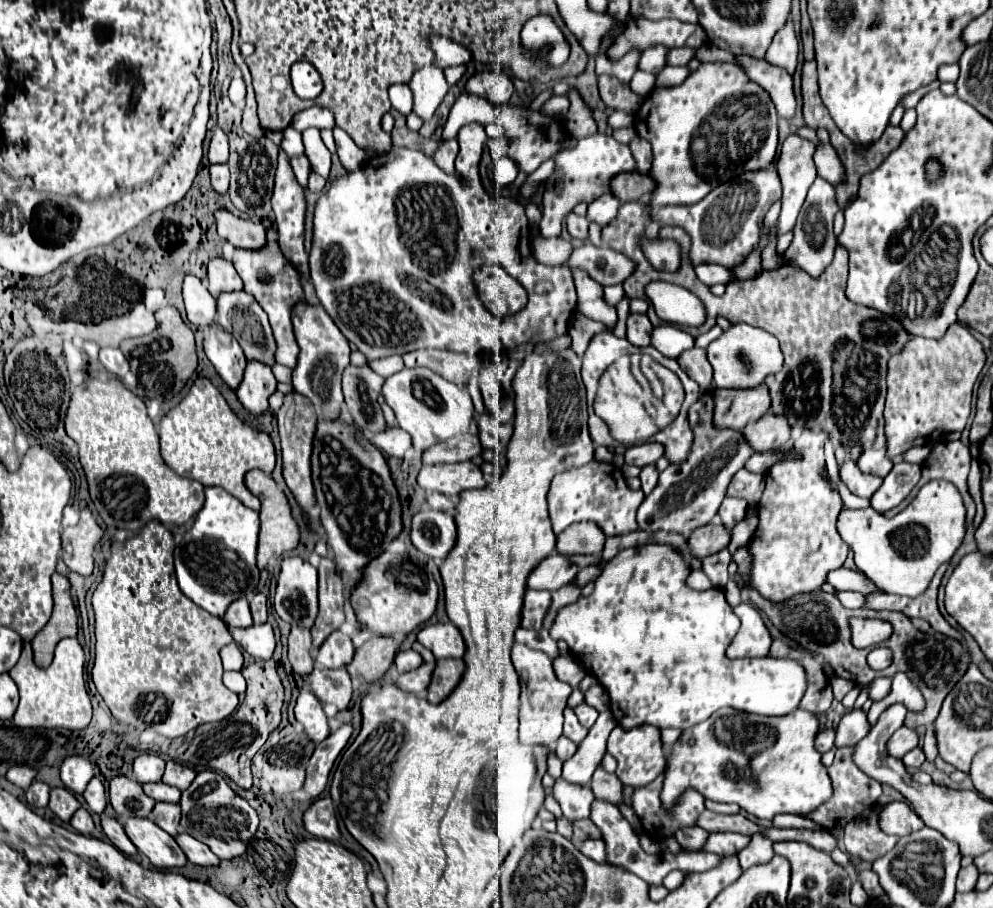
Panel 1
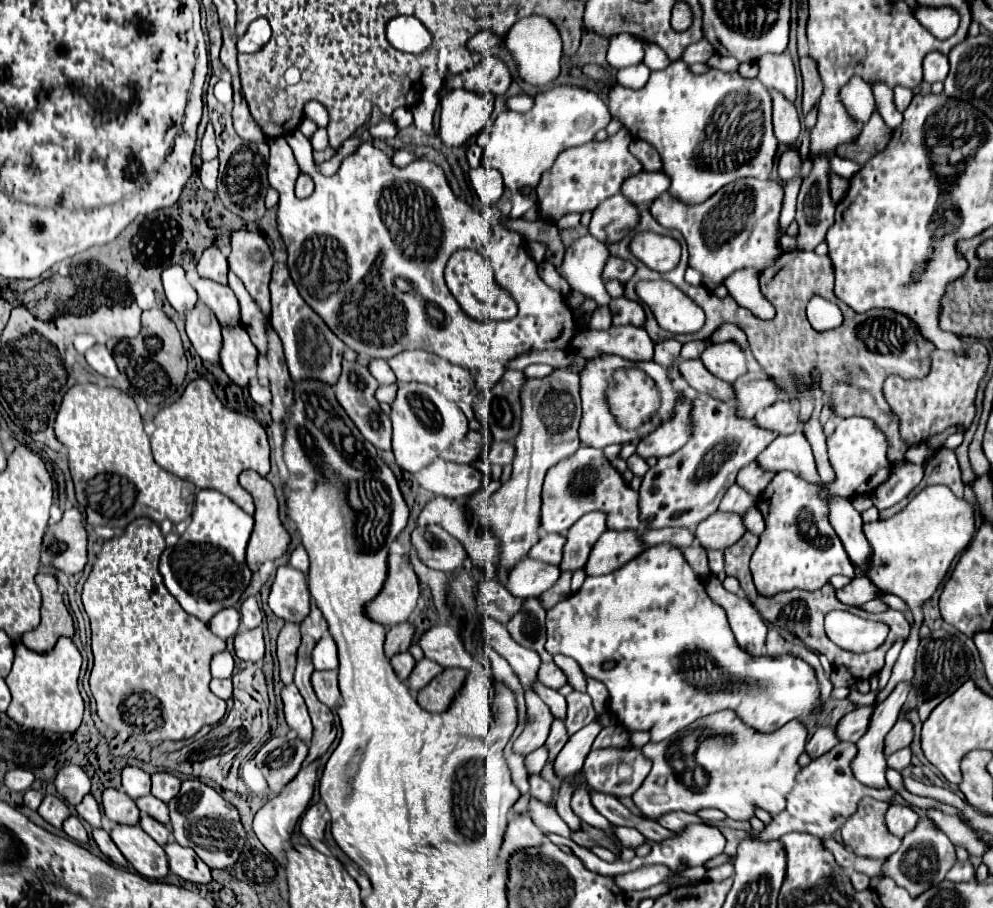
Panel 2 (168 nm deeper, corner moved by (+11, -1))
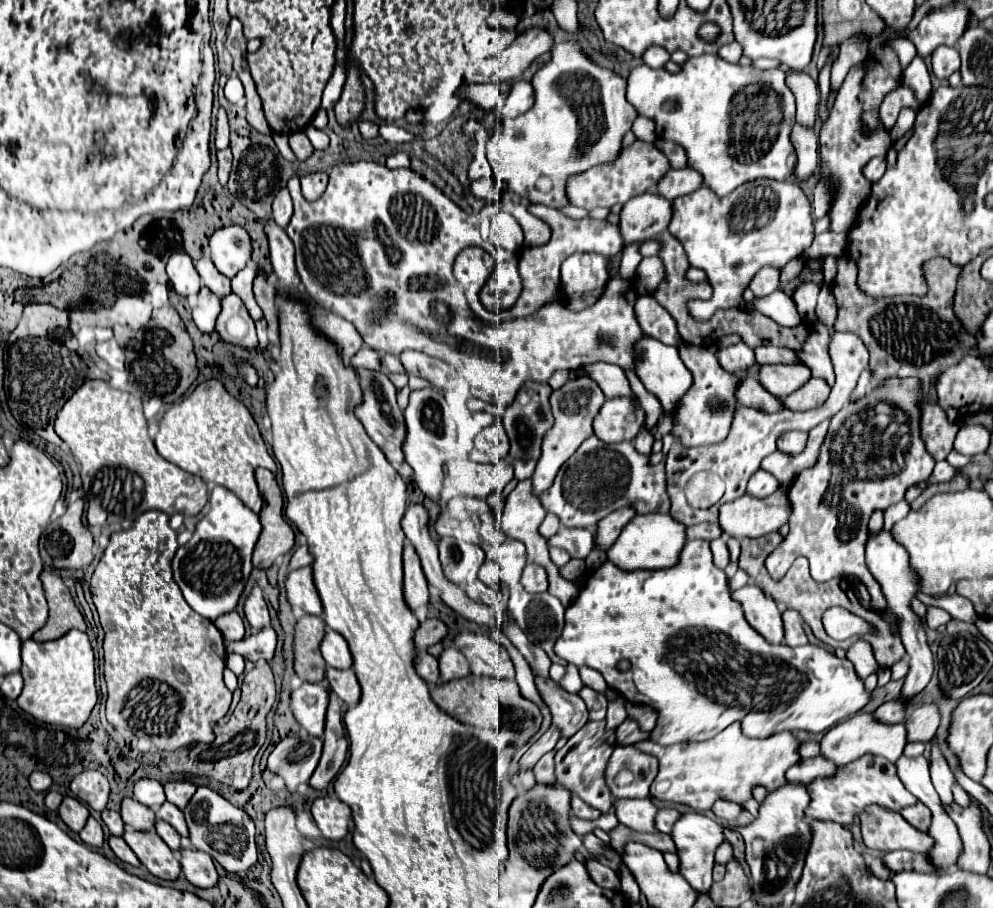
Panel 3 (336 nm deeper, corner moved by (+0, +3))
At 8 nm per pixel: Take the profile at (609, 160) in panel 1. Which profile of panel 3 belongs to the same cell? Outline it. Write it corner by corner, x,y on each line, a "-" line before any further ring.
636,140
632,146
622,148
622,158
618,158
616,164
590,168
590,172
584,172
582,176
576,176
574,180
570,180
566,188
568,188
572,206
580,206
586,210
594,210
598,206
612,208
614,204
626,204
630,198
638,194
652,192
668,170
670,170
670,162
654,144

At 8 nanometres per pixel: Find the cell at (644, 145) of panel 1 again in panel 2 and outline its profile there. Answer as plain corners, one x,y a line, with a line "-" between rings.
633,140
629,144
629,152
643,164
643,170
647,170
647,172
661,170
659,154
655,152
655,148
651,148
651,144
647,144
643,140

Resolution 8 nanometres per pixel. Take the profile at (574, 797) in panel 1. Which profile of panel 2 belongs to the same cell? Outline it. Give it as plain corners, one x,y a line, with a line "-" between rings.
533,774
533,776
529,776
529,782
531,782
531,796
535,796
537,800
541,800
545,804
555,806
555,790
543,776

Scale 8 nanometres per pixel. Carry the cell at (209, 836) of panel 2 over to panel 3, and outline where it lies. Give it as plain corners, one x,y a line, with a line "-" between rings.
200,786
190,800
190,804
184,810
188,828
190,828
190,840
192,844
210,854
226,872
238,874
246,872
250,866
256,864
256,842
254,842
254,822
252,818
242,810
232,806
228,800
224,800
218,792

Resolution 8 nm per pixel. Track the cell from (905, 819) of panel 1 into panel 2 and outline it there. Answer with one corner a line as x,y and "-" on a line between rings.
891,804
885,814
885,826
891,834
903,838
907,832
911,832
917,824
919,816
911,806
905,804

